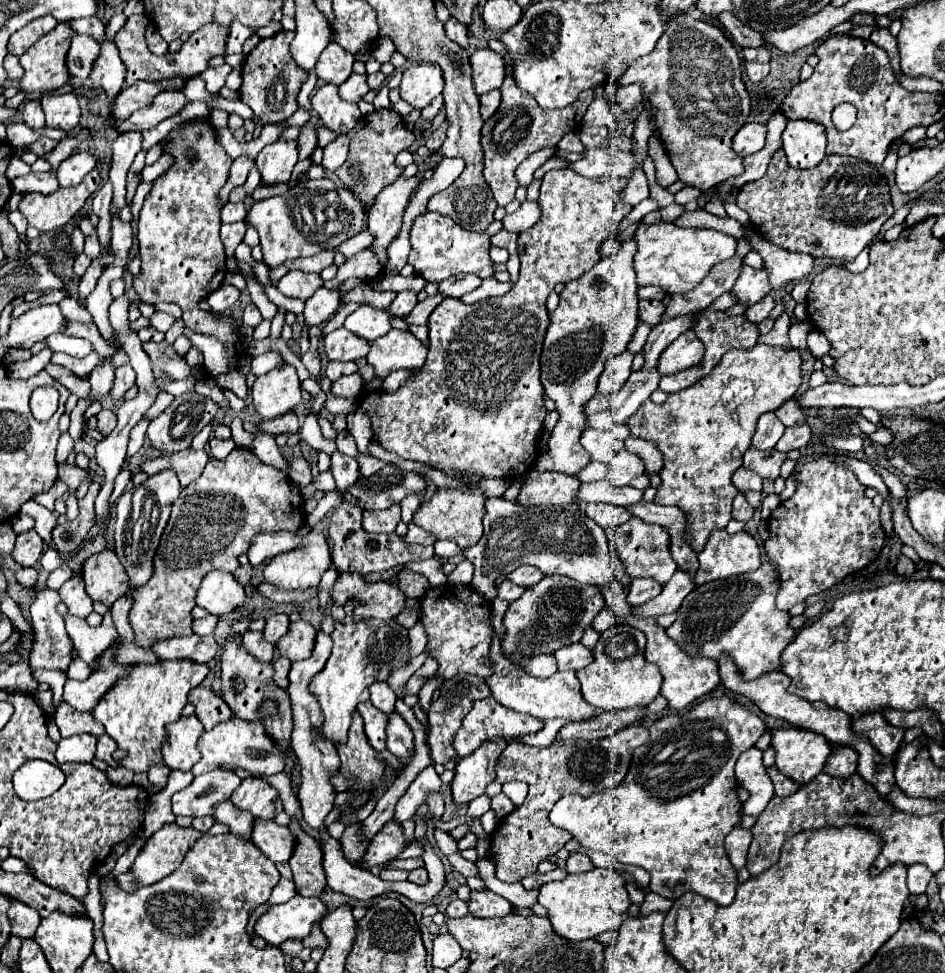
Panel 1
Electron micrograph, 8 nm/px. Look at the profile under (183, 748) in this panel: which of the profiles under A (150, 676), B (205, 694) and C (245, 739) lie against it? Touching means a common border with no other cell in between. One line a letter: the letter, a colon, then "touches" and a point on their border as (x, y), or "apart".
A: touches (166, 738)
B: touches (200, 721)
C: touches (198, 750)

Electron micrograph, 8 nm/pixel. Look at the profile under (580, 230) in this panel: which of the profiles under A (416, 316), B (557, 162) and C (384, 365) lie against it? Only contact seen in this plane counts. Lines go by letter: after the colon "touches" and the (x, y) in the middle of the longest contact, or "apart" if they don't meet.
A: touches (434, 309)
B: touches (554, 169)
C: touches (425, 359)

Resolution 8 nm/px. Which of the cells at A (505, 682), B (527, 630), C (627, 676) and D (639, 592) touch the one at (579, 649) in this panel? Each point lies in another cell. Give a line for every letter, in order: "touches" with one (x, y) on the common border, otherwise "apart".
A: touches (566, 670)
B: touches (566, 645)
C: touches (588, 663)
D: apart

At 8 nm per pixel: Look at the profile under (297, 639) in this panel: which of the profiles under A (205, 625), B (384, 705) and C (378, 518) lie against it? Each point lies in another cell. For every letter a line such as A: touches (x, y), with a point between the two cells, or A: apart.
A: apart
B: apart
C: apart

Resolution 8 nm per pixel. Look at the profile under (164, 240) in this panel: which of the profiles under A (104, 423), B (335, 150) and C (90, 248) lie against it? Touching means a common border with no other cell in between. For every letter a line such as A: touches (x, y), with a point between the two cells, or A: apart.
A: apart
B: apart
C: apart

